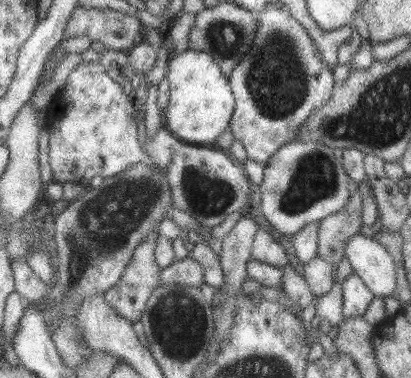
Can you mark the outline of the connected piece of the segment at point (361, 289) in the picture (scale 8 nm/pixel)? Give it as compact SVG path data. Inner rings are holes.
M354 273L340 282L343 288L342 321L363 316L374 294Z

